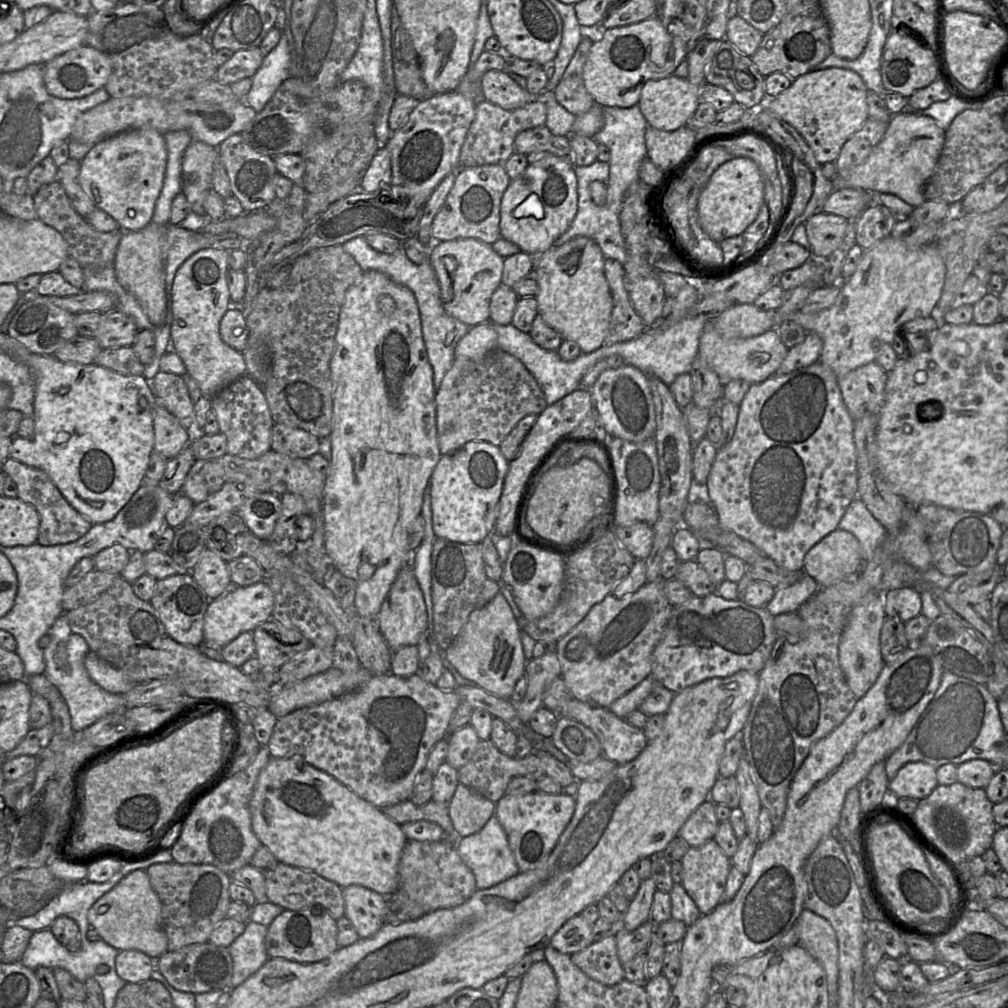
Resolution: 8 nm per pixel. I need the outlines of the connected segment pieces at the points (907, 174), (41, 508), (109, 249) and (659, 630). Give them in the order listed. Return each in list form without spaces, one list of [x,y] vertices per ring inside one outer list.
[[[900,112],[892,115],[884,137],[865,162],[847,175],[837,174],[831,181],[835,190],[851,188],[874,194],[893,194],[917,208],[926,201],[923,190],[935,170],[944,140],[945,130],[932,117],[916,112]]]
[[[11,457],[3,462],[1,470],[16,483],[17,497],[34,506],[38,512],[40,518],[38,544],[53,546],[75,542],[91,529],[93,524],[69,504],[43,470],[25,465]]]
[[[59,180],[43,186],[33,196],[33,202],[37,218],[61,234],[68,246],[70,257],[75,259],[83,269],[103,269],[114,265],[116,251],[125,233],[124,230],[121,228],[112,232],[95,230],[75,211]]]
[[[664,579],[645,583],[637,591],[617,598],[612,593],[591,607],[585,618],[557,641],[556,654],[561,677],[571,695],[583,702],[604,708],[651,676],[652,653],[662,638],[673,606],[664,594]]]

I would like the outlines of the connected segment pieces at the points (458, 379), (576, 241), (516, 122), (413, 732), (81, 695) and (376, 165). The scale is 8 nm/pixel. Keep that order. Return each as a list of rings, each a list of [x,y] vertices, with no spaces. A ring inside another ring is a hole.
[[[500,349],[480,360],[455,358],[435,398],[438,444],[442,455],[452,453],[469,441],[486,441],[499,446],[522,418],[529,414],[539,415],[548,406],[541,388],[524,364]]]
[[[586,237],[574,238],[561,246],[552,246],[535,257],[539,291],[536,295],[538,314],[556,330],[564,340],[576,342],[582,353],[591,353],[604,345],[613,310],[613,298],[604,274],[605,257],[599,245]]]
[[[539,98],[513,110],[505,110],[485,99],[477,101],[474,119],[461,147],[459,168],[490,164],[504,165],[515,152],[514,141],[517,134],[530,128],[545,125],[546,115],[546,106]]]
[[[419,672],[410,677],[399,677],[392,673],[375,675],[353,692],[318,705],[295,710],[288,715],[279,718],[274,726],[274,731],[267,747],[271,758],[301,758],[316,769],[331,775],[341,784],[348,787],[359,797],[368,801],[372,805],[384,809],[387,806],[409,799],[419,773],[425,769],[430,751],[437,742],[444,738],[448,739],[448,736],[450,735],[449,723],[459,704],[460,698],[454,690],[441,690],[436,686],[436,684],[430,684],[425,681]]]
[[[62,614],[49,629],[51,638],[49,646],[44,649],[45,676],[55,685],[64,698],[71,717],[74,732],[81,732],[101,718],[116,711],[124,711],[125,699],[122,695],[112,694],[102,689],[88,675],[84,665],[86,655],[90,652],[85,639],[74,633],[69,622]]]
[[[379,145],[369,166],[360,178],[359,189],[375,192],[390,185],[392,179],[391,154],[386,145]]]

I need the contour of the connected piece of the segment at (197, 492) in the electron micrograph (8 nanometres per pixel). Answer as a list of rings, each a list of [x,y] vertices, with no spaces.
[[[196,459],[186,477],[182,493],[194,504],[199,504],[218,492],[223,484],[222,467],[218,461]]]

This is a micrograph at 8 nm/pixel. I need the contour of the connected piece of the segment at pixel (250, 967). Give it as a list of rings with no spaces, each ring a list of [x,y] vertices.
[[[248,921],[245,931],[228,947],[233,963],[231,988],[242,984],[269,959],[265,946],[266,934],[266,926]]]

